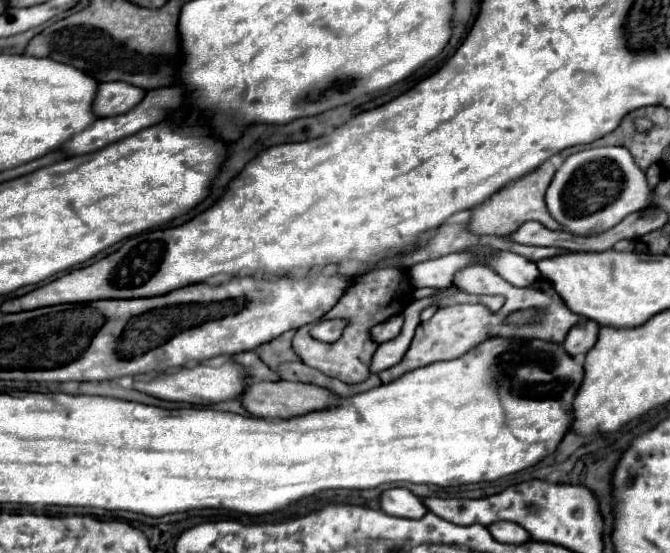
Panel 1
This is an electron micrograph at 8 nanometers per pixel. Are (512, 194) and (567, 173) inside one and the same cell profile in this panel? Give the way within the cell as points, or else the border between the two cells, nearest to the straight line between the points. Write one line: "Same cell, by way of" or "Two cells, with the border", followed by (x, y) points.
Two cells, with the border (557, 165), (556, 173), (552, 176), (551, 184), (544, 196), (544, 202), (546, 202), (547, 209), (552, 218), (560, 226), (563, 226), (564, 230)

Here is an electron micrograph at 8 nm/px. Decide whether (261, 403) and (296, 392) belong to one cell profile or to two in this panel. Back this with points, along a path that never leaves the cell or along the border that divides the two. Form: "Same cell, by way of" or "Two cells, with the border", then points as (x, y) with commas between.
Same cell, by way of (277, 398)

